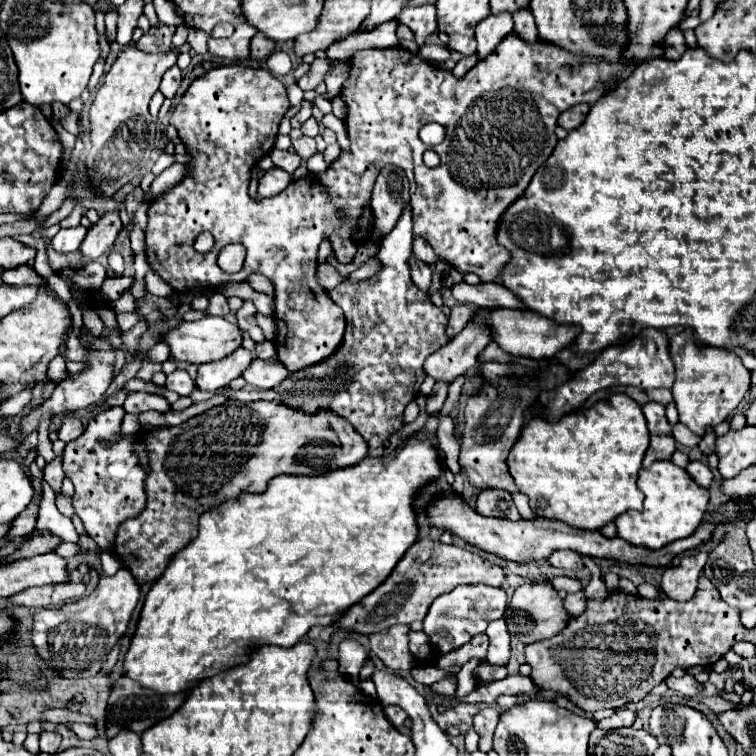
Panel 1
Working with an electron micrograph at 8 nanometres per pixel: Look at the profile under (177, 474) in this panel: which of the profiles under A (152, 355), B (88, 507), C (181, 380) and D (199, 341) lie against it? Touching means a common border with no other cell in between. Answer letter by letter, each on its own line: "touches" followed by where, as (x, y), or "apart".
A: apart
B: touches (132, 516)
C: apart
D: apart

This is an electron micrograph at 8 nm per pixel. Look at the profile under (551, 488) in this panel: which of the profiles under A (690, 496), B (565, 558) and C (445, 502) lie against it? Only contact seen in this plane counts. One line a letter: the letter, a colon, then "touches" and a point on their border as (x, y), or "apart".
A: touches (642, 493)
B: apart
C: touches (567, 524)

